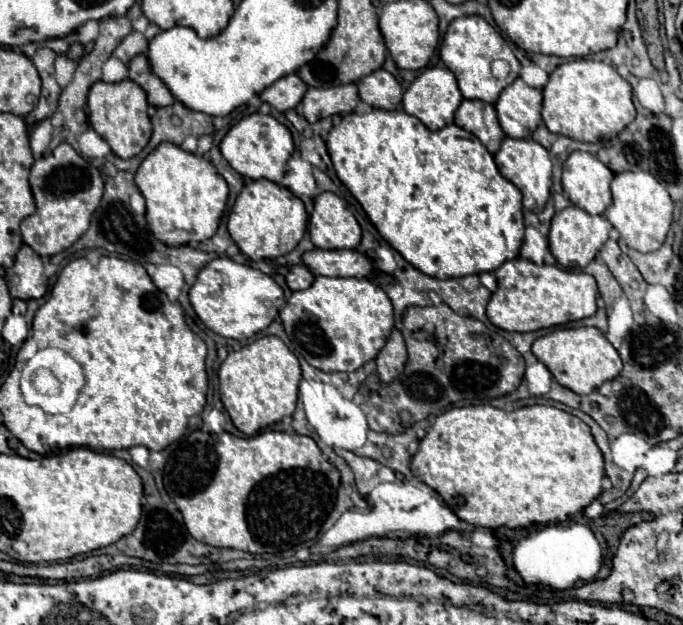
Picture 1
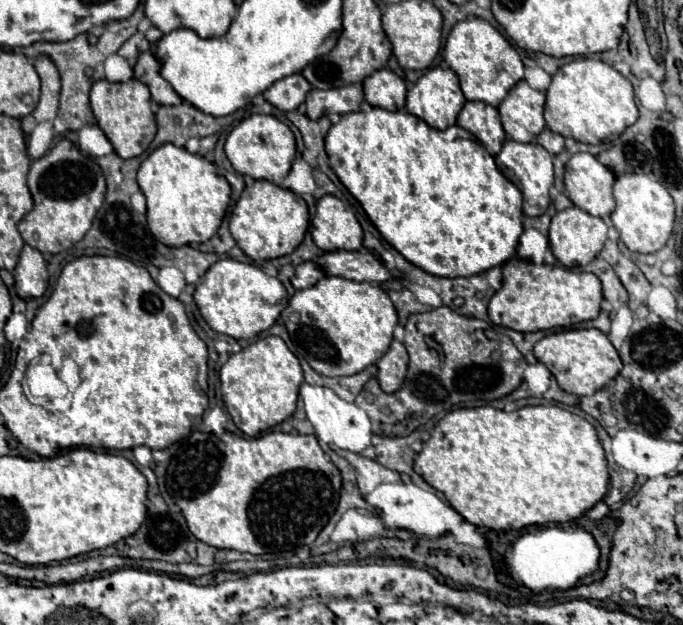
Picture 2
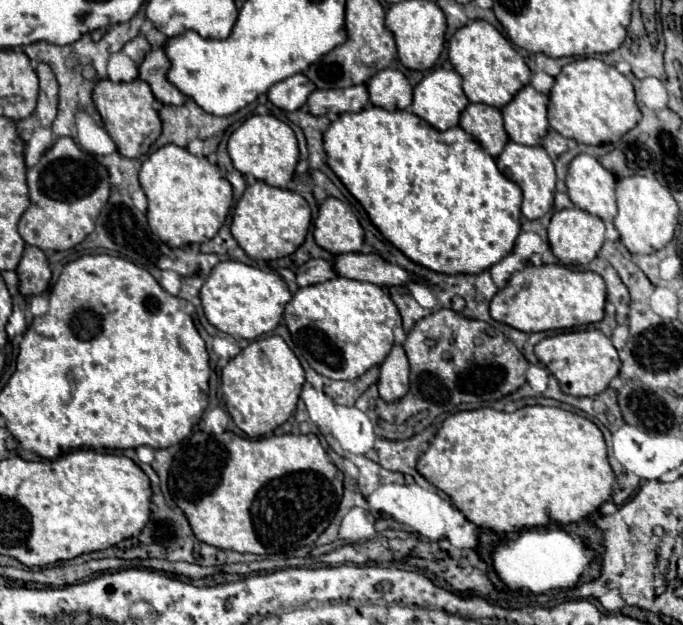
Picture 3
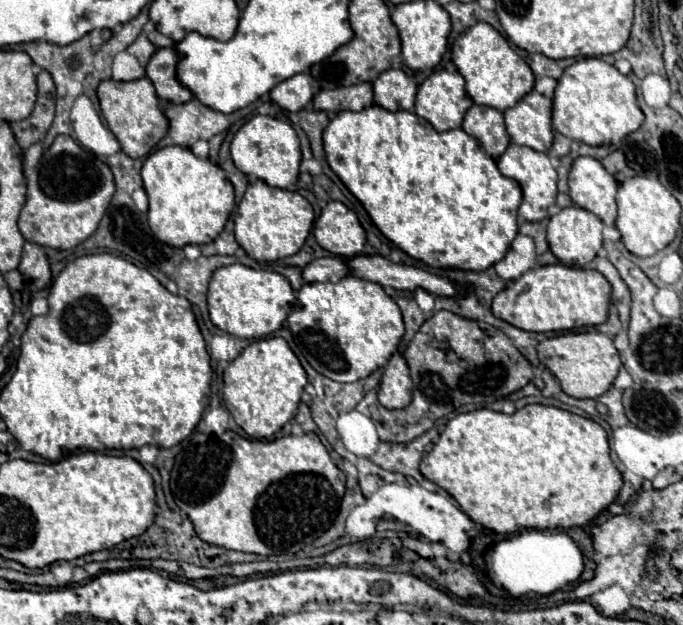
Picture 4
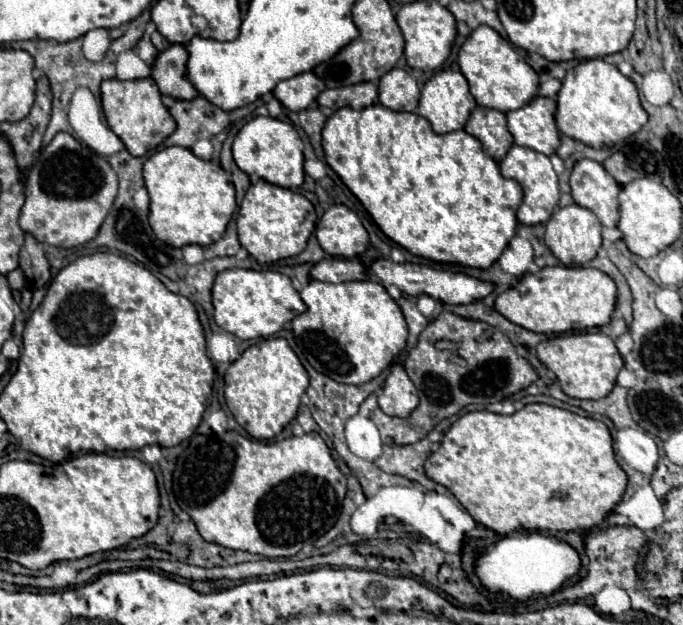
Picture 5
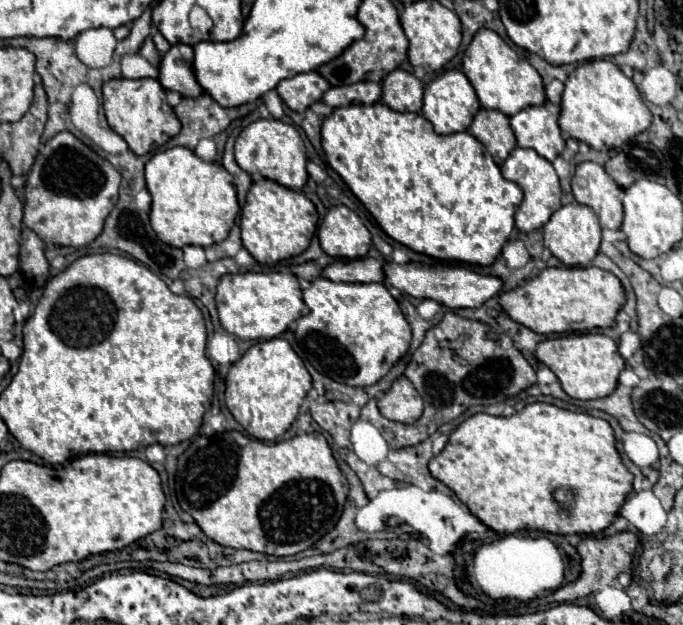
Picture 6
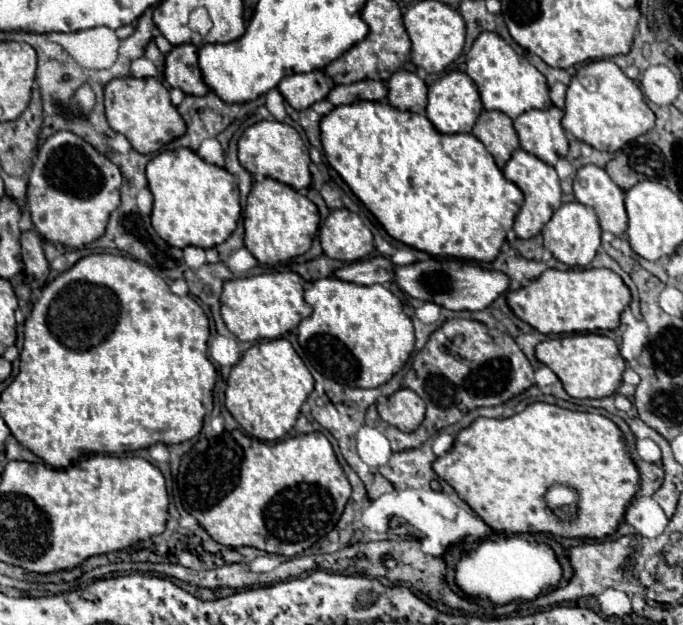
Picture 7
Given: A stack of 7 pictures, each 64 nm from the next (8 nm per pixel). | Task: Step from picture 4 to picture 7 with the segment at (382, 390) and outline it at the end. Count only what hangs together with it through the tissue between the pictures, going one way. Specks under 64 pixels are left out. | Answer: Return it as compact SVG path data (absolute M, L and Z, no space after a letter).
M402 386L392 396L388 396L384 404L378 404L378 412L388 424L398 426L402 432L412 432L424 420L426 406L414 390Z

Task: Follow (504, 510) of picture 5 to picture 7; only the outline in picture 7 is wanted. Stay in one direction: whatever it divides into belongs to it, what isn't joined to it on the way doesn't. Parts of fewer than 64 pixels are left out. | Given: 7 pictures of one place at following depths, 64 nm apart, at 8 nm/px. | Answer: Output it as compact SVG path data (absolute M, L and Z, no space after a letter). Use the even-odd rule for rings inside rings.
M534 402L530 406L526 406L522 412L510 416L510 418L476 418L470 426L462 428L456 438L454 438L454 444L452 448L434 460L432 464L434 472L446 480L454 490L456 494L496 532L508 532L508 534L524 534L524 532L544 532L544 534L554 534L554 536L564 536L564 538L602 538L602 536L610 536L614 534L614 530L618 528L618 524L622 522L624 518L624 510L628 506L628 502L634 498L636 490L638 490L638 470L634 466L634 462L630 460L628 456L628 450L626 450L626 442L618 430L618 426L606 418L606 416L600 416L600 414L590 414L590 412L572 412L572 410L564 410L560 406L552 406L552 404L544 404L544 402ZM554 484L562 484L562 486L570 486L578 492L578 510L576 510L575 517L569 520L562 520L546 504L546 492L550 486Z

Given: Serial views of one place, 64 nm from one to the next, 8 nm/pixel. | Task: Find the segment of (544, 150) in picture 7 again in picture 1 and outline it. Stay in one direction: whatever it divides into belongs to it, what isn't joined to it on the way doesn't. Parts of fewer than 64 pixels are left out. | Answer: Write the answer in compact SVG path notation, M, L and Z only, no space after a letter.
M516 78L500 92L494 108L506 136L530 138L540 122L542 92L528 86L522 78Z

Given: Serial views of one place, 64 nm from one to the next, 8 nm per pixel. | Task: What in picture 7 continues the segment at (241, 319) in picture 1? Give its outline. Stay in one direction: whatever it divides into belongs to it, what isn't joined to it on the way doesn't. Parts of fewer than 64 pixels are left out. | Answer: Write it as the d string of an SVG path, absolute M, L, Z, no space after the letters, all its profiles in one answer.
M290 272L258 274L224 282L220 296L220 312L226 328L244 342L272 340L294 330L302 318L312 314L312 308L302 298L302 278Z

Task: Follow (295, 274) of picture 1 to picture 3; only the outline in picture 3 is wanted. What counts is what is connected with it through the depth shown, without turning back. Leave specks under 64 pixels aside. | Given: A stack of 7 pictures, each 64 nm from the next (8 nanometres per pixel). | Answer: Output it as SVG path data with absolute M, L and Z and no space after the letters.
M308 260L304 266L298 268L296 284L300 288L304 288L304 286L318 284L318 282L326 282L334 276L336 276L336 272L334 272L330 260Z

